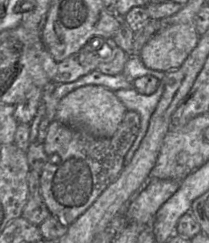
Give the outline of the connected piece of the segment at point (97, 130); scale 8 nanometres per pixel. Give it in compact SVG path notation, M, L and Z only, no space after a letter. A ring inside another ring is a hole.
M86 85L71 91L59 101L55 119L95 137L105 138L117 131L126 111L112 90L100 85Z

